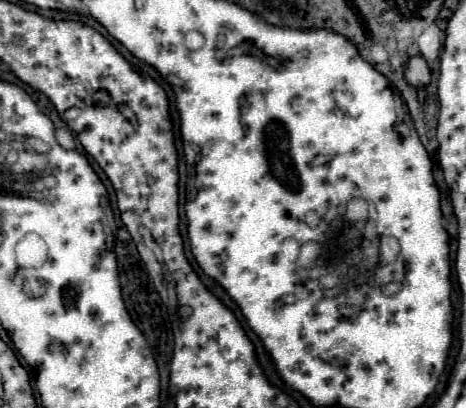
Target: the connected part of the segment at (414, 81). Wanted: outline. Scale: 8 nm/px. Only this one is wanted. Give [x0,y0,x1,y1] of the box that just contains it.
[405,55,431,87]

